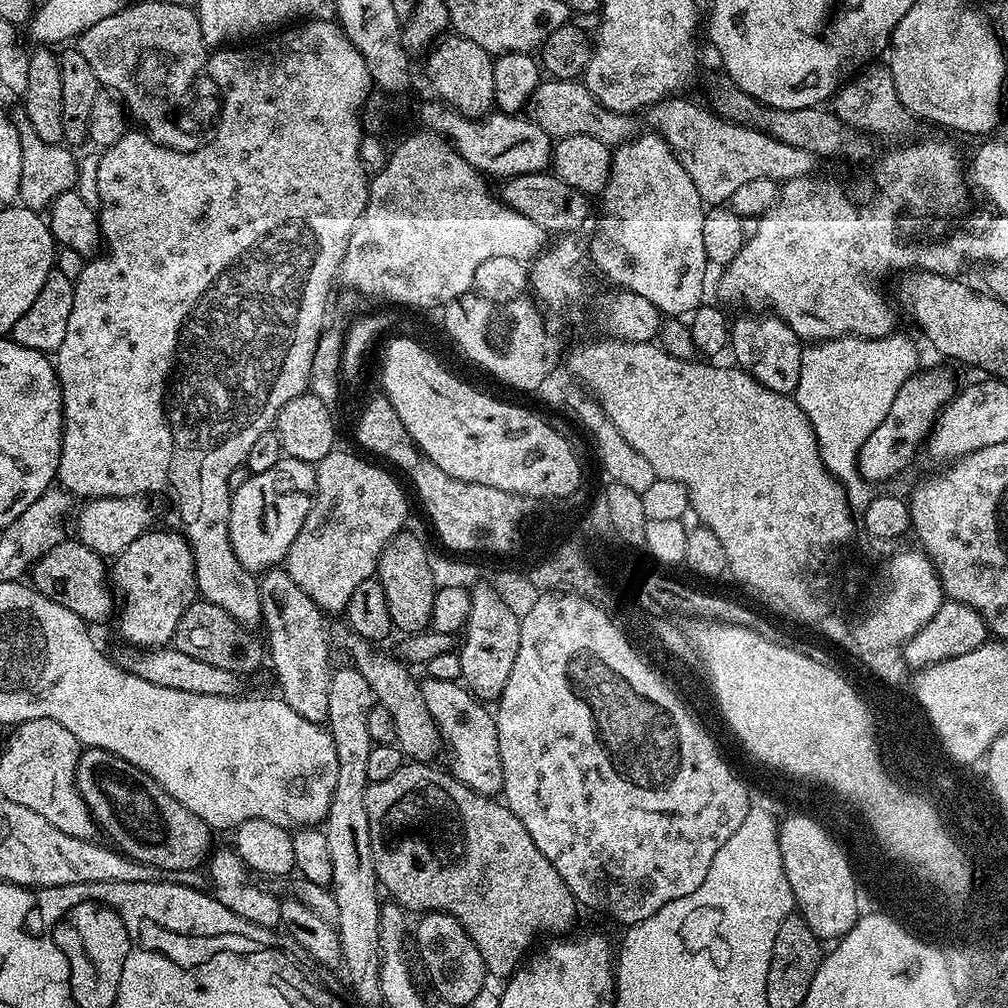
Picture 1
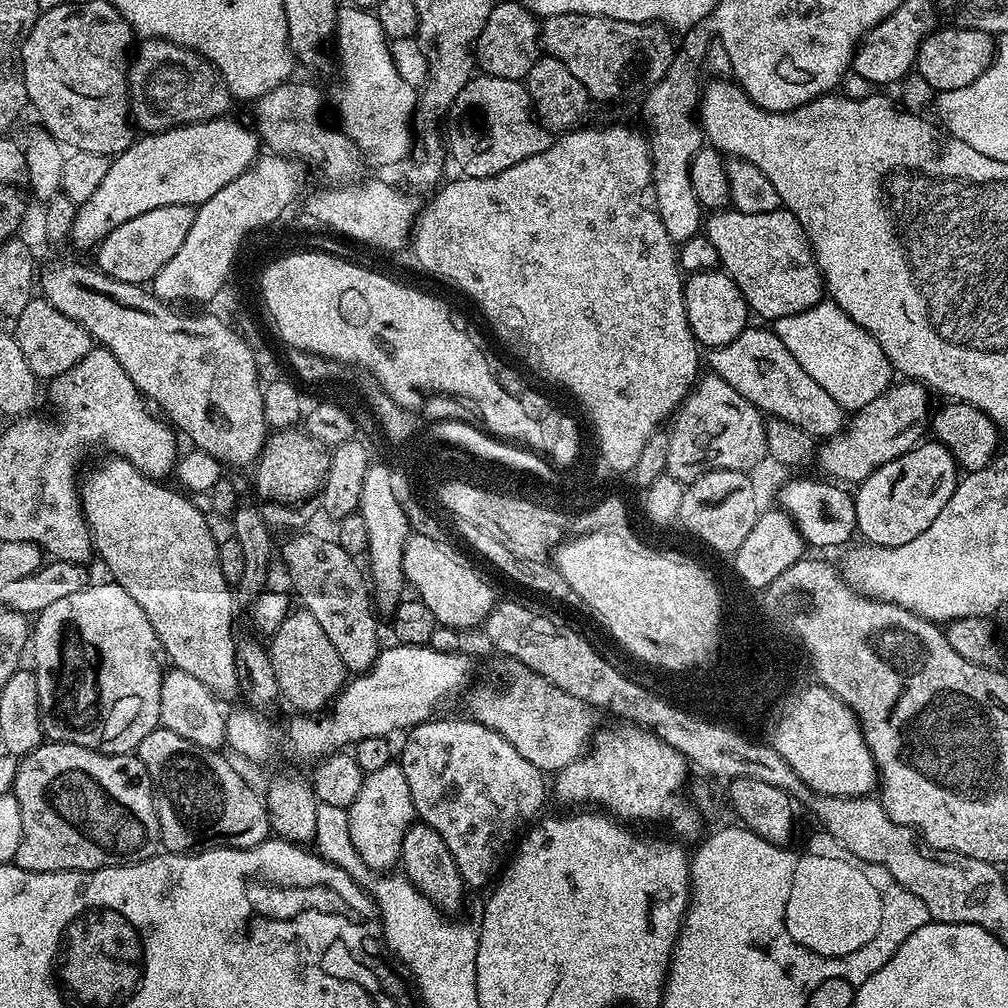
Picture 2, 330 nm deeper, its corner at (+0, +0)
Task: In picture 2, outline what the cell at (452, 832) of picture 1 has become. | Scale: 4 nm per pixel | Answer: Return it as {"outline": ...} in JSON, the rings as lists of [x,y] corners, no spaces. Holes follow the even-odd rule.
{"outline":[[[303,607],[289,611],[288,617],[278,626],[267,645],[274,676],[280,687],[280,696],[300,714],[316,714],[344,689],[346,669],[338,650],[330,643],[330,634],[322,631],[322,625]]]}

